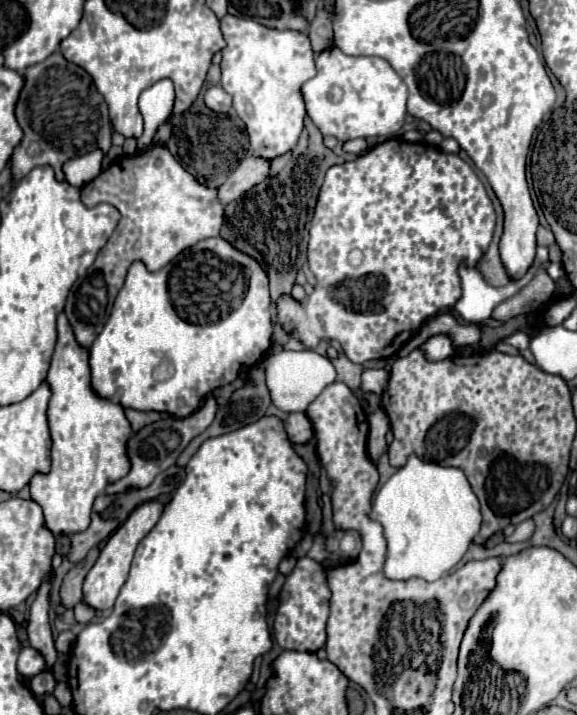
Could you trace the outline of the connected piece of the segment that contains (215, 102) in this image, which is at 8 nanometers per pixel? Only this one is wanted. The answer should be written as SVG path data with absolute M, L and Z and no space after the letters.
M214 85L214 87L206 89L204 103L208 109L212 109L216 113L228 113L228 109L232 107L232 97L220 85Z

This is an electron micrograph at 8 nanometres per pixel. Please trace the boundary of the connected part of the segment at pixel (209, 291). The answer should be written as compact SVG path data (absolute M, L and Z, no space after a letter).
M212 237L198 241L196 245L188 247L178 255L174 261L170 261L166 267L160 271L152 273L146 269L142 261L134 261L132 267L128 269L128 277L124 281L124 287L120 289L112 313L102 329L102 333L94 339L90 347L90 367L92 367L92 387L94 391L110 401L118 401L122 407L138 409L138 411L160 411L160 413L170 413L174 417L188 417L192 415L204 401L204 397L228 383L232 383L238 377L244 377L254 365L260 365L264 355L268 353L272 345L272 305L270 305L270 293L268 293L268 275L264 269L260 269L260 263L254 257L248 257L246 253L240 253L236 247L228 245L222 237Z

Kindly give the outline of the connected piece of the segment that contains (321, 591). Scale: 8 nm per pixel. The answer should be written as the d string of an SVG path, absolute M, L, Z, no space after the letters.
M310 557L298 559L294 571L286 577L280 591L280 607L274 617L274 639L282 649L316 653L326 645L326 621L328 621L330 589L326 585L326 573L320 563Z

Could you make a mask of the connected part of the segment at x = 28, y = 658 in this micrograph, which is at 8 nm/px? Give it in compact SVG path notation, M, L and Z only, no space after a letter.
M24 647L18 655L18 673L26 679L32 679L40 673L44 673L48 667L46 667L46 659L40 651L32 649L32 647Z

